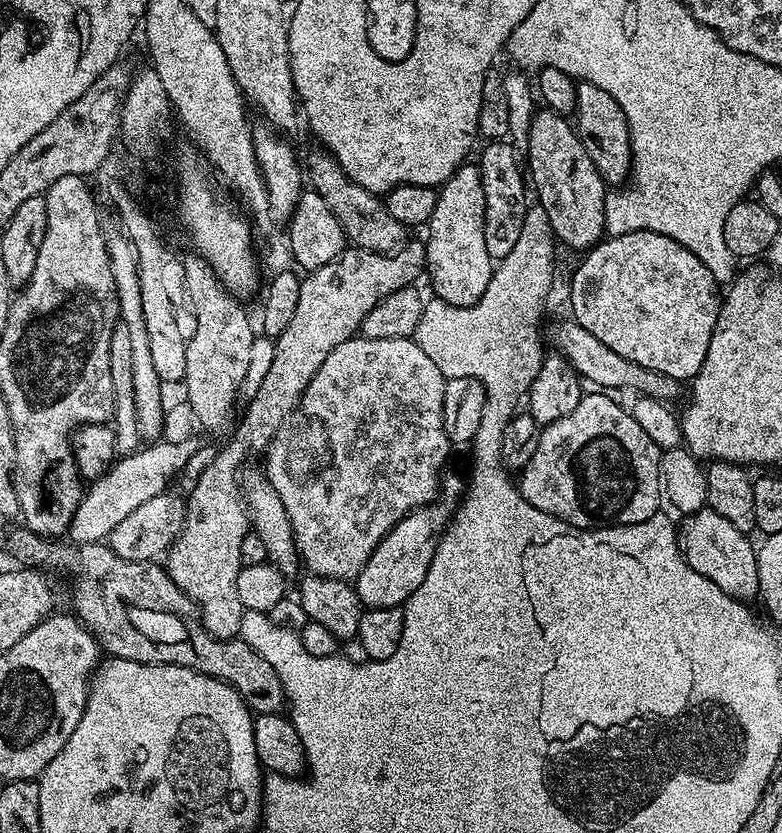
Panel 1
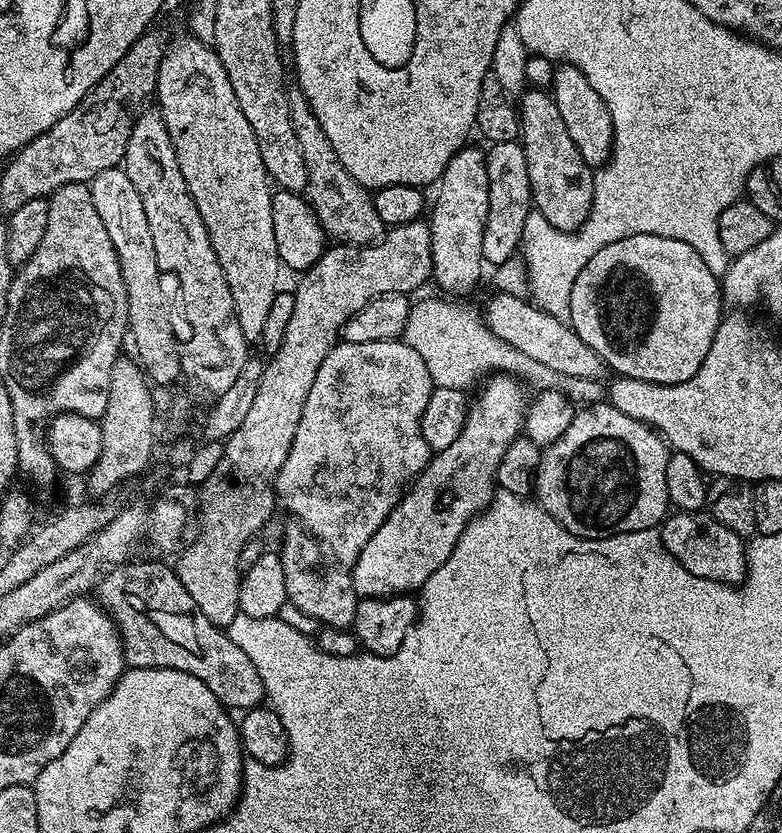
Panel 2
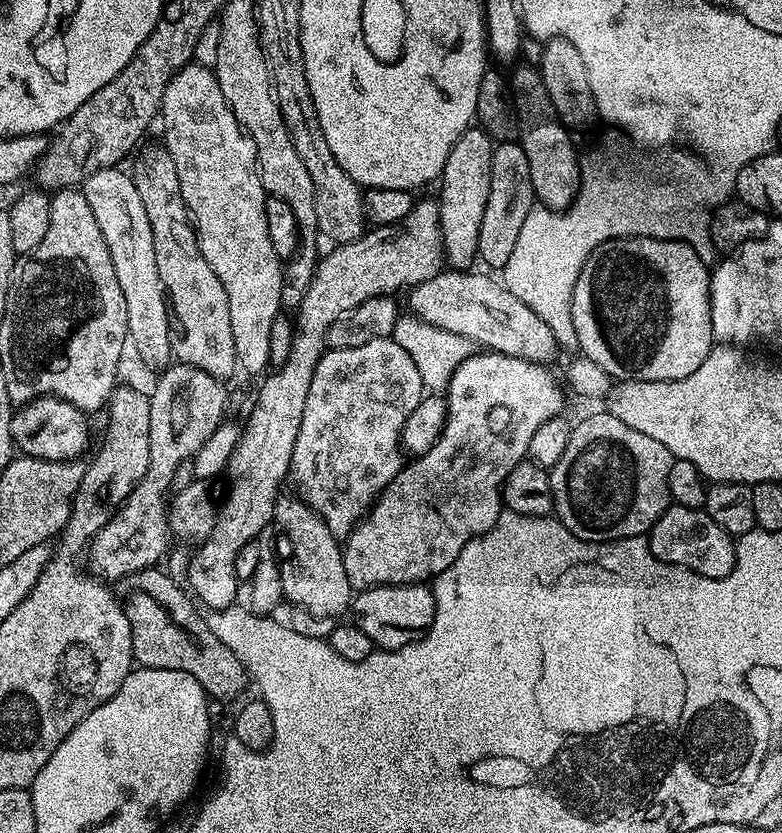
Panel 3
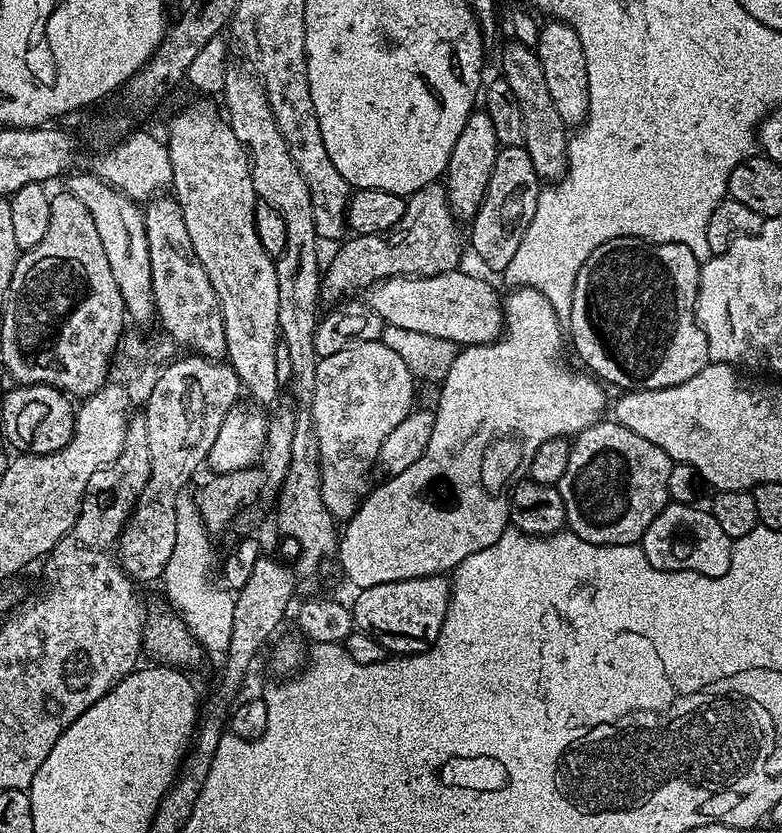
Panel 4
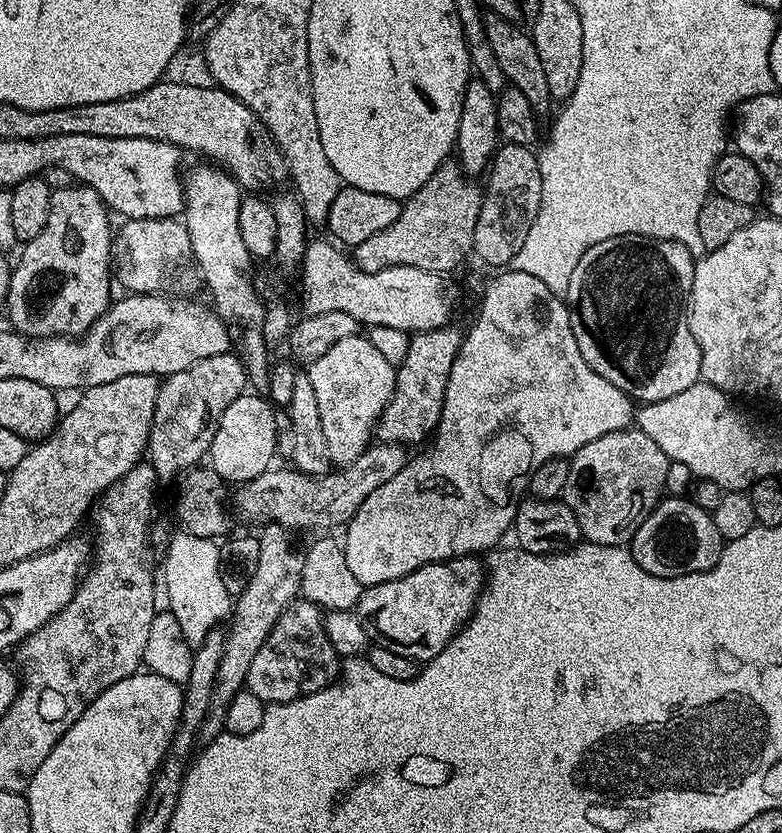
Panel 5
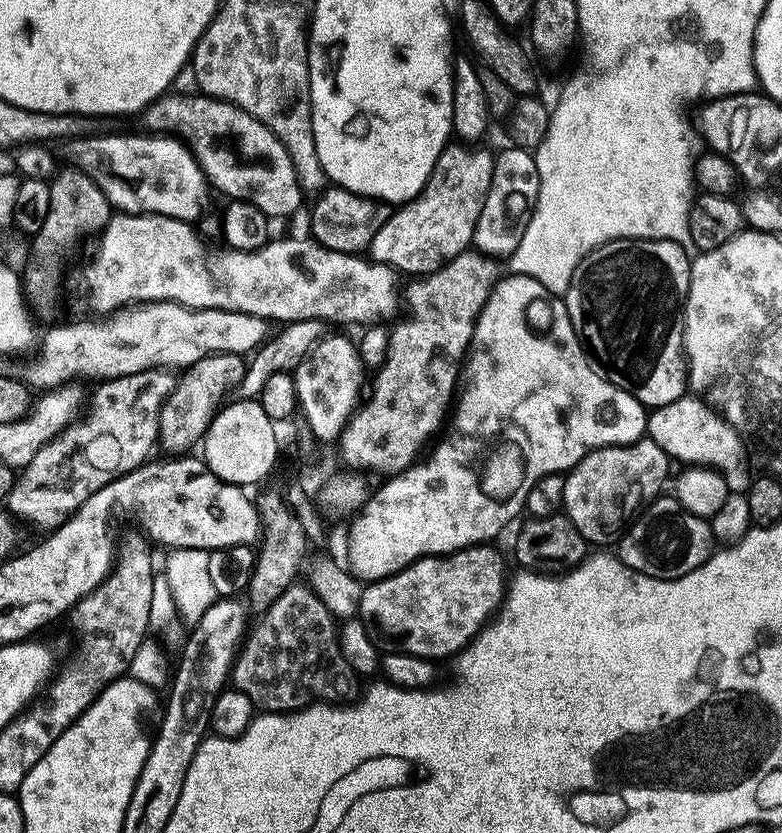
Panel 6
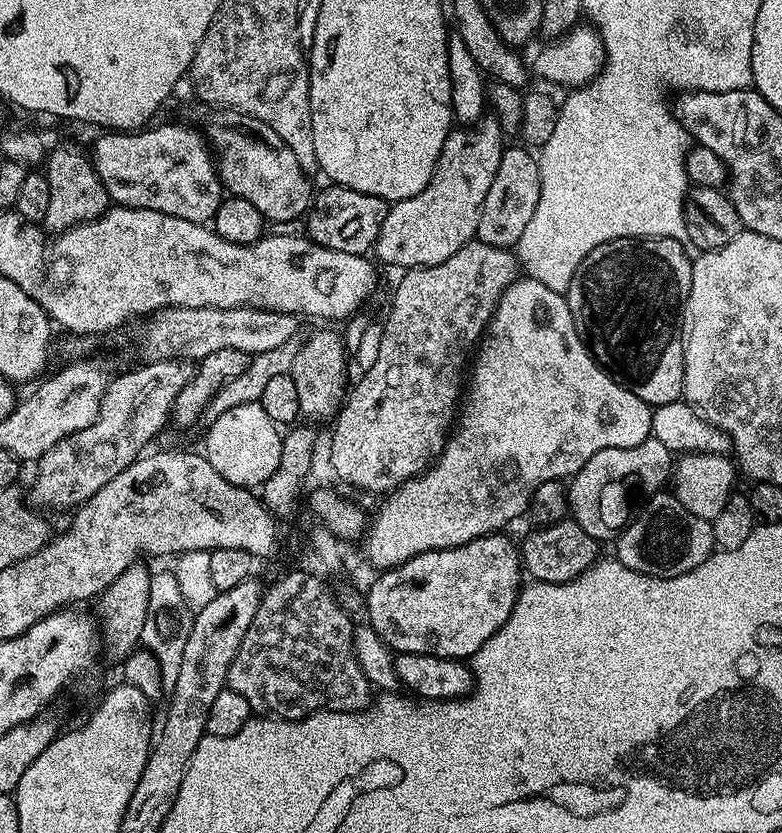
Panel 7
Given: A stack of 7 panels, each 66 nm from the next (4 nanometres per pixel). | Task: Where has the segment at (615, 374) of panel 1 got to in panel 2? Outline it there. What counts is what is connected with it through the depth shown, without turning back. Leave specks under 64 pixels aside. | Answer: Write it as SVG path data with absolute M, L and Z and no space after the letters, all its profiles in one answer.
M499 291L493 295L488 300L484 316L489 329L498 338L573 381L596 380L606 372L604 359L594 354L594 350L590 350L590 346L586 346L586 342L582 342L582 338L578 338L575 330L565 321L546 314L524 296L511 296Z

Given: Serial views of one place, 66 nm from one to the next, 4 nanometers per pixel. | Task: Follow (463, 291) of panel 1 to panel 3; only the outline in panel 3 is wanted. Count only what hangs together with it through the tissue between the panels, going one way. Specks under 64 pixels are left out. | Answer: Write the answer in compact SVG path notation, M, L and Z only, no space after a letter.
M467 128L454 142L450 158L446 158L444 173L440 175L440 225L444 239L444 258L453 269L468 270L473 267L472 259L478 256L478 230L482 226L482 214L490 194L490 166L494 141L483 128Z

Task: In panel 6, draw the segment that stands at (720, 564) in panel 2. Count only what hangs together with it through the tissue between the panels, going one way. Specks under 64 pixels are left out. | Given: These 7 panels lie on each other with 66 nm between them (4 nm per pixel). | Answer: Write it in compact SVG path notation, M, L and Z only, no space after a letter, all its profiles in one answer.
M664 494L653 500L633 519L628 531L620 537L618 547L621 562L635 572L659 580L682 578L682 574L698 570L698 566L712 557L712 525L707 519L681 510L675 495Z

